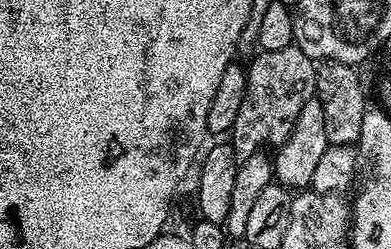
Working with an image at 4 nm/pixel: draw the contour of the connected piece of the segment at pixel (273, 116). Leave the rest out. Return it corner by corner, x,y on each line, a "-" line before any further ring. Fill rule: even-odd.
292,43
289,47
281,47
281,51
259,51
251,59
251,65
246,66
245,99
241,99
241,111
237,111
229,134
229,143
240,159
266,150
266,145
284,145
293,131
297,115
301,115
301,107
315,97
317,65
298,45

